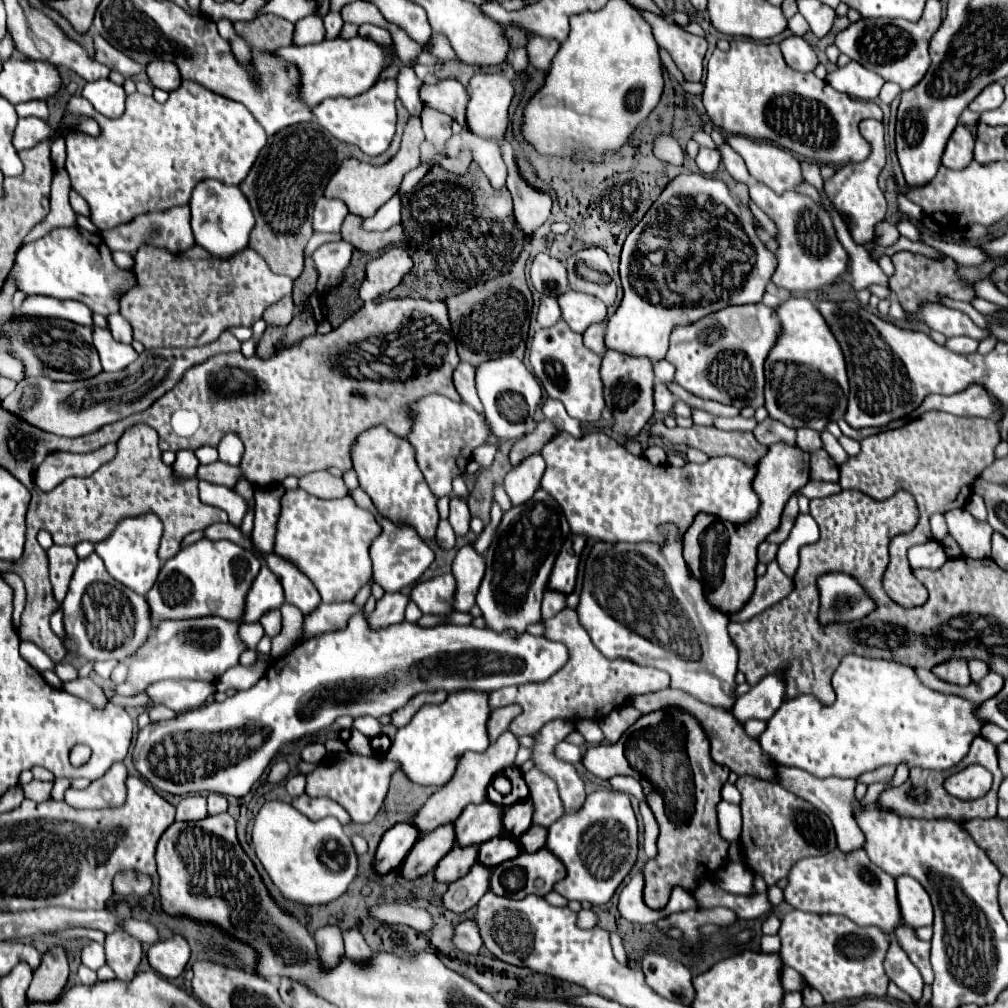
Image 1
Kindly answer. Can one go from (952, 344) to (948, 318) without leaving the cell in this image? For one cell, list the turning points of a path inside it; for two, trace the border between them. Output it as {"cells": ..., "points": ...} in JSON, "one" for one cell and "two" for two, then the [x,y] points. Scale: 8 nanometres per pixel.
{"cells":"two","points":[[947,339],[951,339],[957,336],[966,336],[971,337],[972,339],[977,339],[979,342]]}

